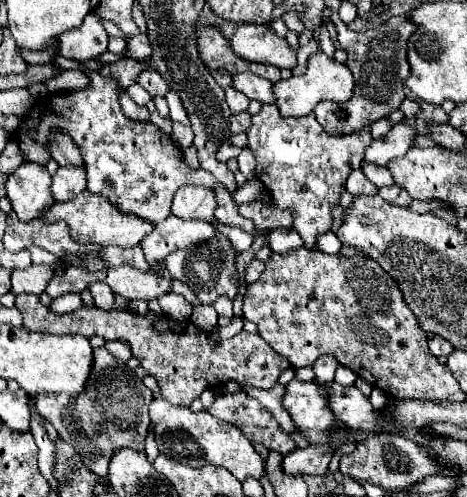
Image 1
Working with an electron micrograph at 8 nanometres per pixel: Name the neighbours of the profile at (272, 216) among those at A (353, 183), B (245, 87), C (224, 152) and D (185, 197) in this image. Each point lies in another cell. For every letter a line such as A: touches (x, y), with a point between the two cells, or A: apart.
A: apart
B: apart
C: apart
D: apart

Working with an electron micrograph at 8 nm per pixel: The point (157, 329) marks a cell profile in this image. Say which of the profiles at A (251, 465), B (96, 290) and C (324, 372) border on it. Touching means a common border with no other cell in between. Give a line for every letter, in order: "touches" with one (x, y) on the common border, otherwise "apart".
A: touches (162, 395)
B: touches (103, 308)
C: apart

